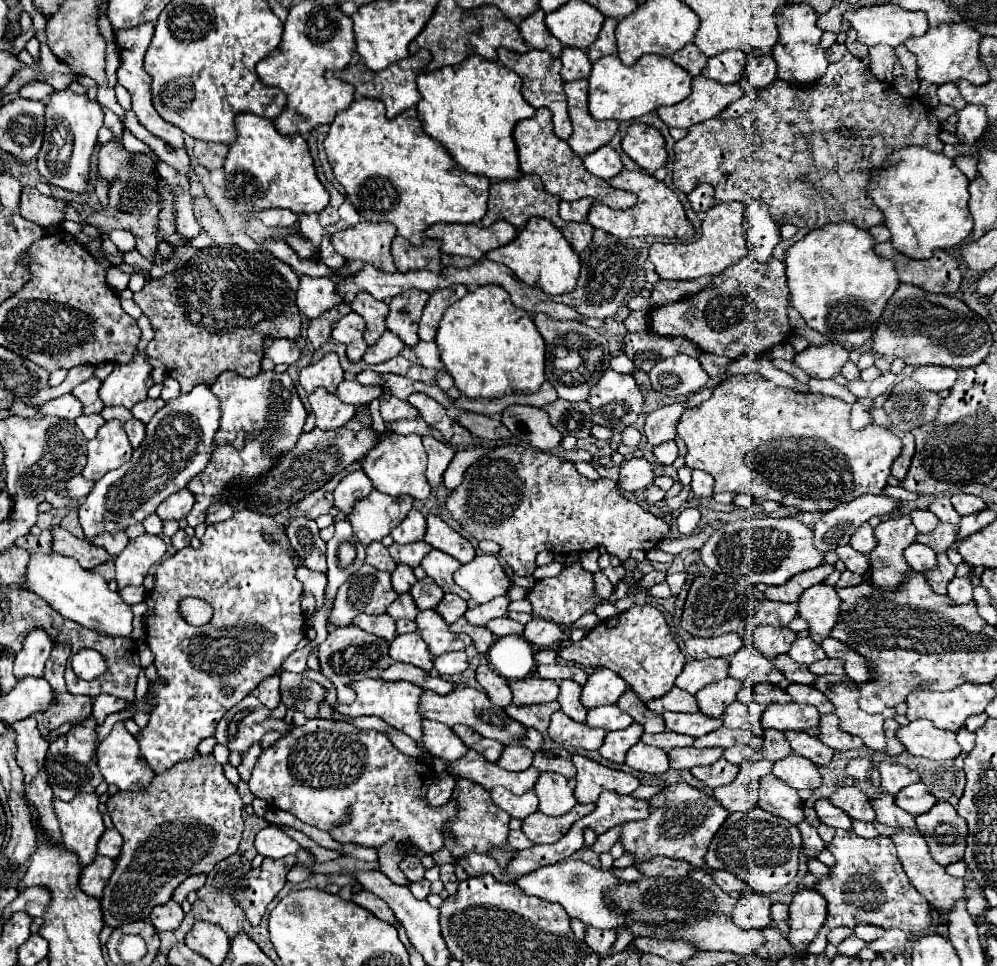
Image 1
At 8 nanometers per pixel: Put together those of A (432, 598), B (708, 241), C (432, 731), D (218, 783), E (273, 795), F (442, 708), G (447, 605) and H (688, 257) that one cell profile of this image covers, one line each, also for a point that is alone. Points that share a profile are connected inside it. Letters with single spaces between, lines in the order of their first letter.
A
B H
C
D
E
F
G

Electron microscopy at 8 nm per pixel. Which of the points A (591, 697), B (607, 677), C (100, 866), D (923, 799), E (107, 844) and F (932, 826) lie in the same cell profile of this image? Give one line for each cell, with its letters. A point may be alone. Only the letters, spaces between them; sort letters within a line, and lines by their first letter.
A B
C
D
E
F

